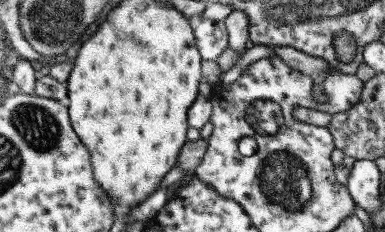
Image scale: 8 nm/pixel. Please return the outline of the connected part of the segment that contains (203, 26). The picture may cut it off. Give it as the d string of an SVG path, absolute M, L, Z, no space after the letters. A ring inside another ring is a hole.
M204 18L194 23L192 32L201 60L215 61L228 48L224 22Z

